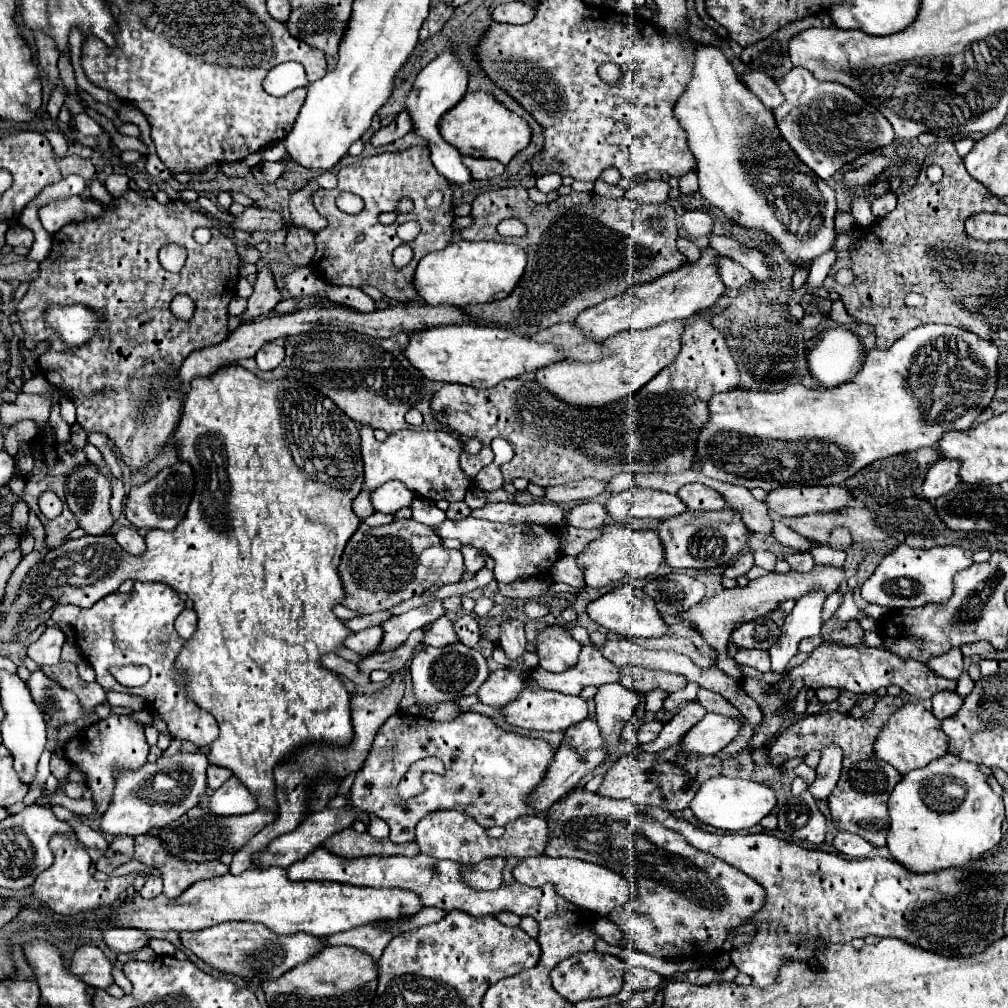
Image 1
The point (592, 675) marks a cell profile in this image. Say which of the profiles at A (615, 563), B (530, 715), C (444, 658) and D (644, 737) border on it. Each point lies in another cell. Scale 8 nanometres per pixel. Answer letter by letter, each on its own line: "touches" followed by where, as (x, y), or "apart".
A: apart
B: touches (559, 692)
C: apart
D: apart

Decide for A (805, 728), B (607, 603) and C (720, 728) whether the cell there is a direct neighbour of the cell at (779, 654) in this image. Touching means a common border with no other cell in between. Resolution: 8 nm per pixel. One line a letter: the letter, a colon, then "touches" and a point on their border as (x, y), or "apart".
A: apart
B: apart
C: apart

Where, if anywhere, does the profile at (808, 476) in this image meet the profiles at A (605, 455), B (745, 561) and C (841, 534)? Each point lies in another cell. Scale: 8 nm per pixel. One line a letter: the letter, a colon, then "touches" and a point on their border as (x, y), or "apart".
A: touches (708, 416)
B: apart
C: apart

